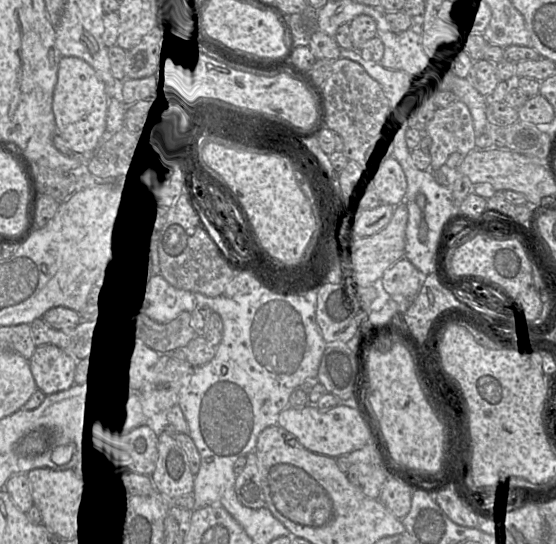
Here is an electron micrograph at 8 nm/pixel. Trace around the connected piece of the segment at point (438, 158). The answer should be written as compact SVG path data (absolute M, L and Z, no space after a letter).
M459 99L449 105L439 105L436 115L427 125L427 134L431 138L429 171L437 171L452 153L465 156L476 149L472 116Z

